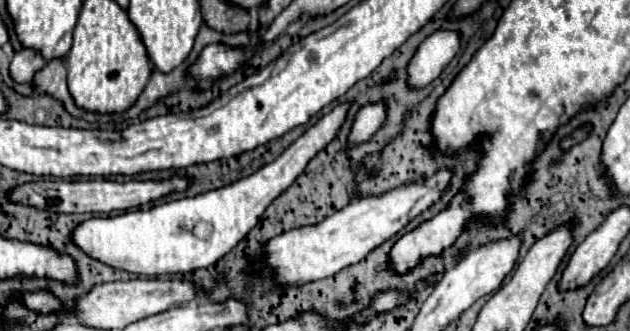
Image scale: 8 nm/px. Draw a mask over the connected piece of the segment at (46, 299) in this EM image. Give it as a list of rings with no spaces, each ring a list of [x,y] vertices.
[[[25,292],[21,296],[21,300],[23,300],[23,304],[27,308],[31,308],[35,312],[43,312],[43,314],[61,308],[61,302],[53,294],[49,294],[49,292]]]

